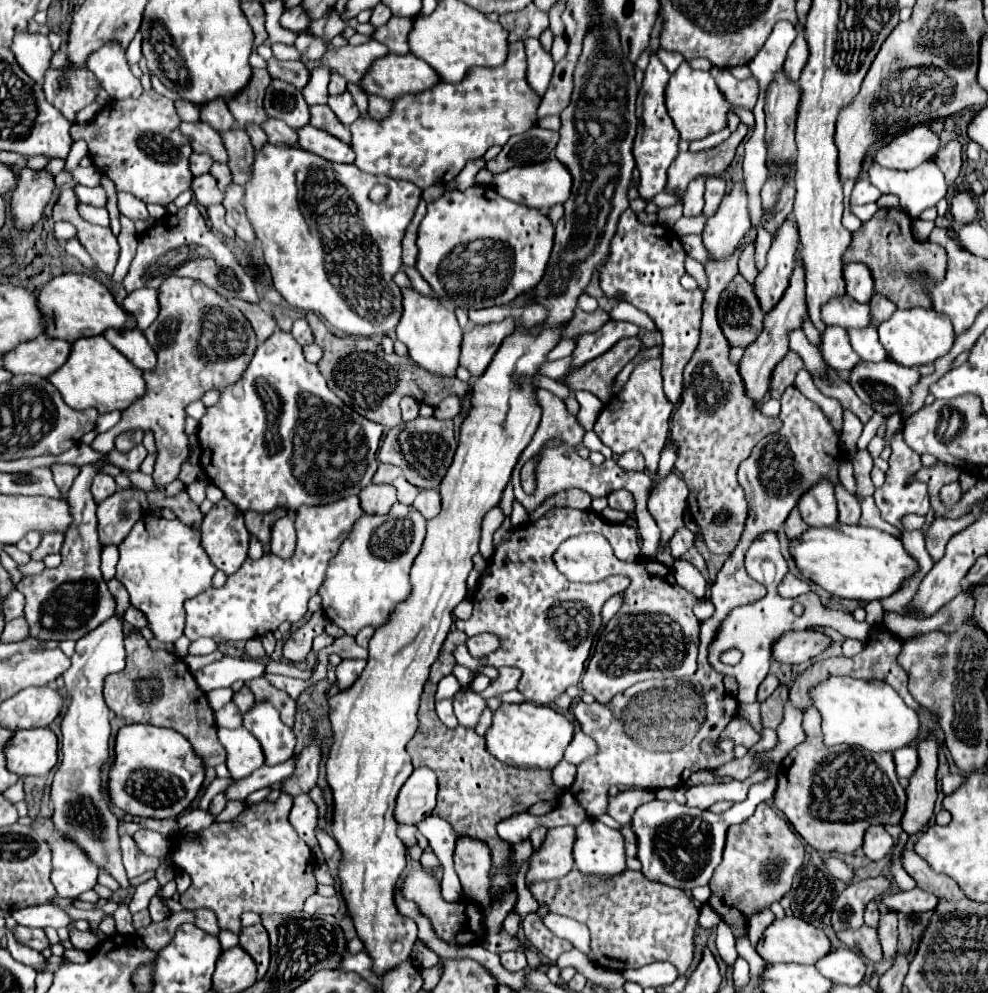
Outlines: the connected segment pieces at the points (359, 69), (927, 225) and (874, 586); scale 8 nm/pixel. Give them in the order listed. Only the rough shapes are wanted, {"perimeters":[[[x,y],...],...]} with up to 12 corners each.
{"perimeters":[[[376,40],[330,48],[308,70],[328,66],[358,84],[368,66],[388,54]],[[933,221],[914,222],[914,237],[926,242],[935,227]],[[808,528],[790,556],[810,582],[862,602],[916,570],[898,538]]]}

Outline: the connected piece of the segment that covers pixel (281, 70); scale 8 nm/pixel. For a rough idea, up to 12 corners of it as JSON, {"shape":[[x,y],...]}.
{"shape":[[268,60],[268,74],[302,90],[310,72],[302,62]]}

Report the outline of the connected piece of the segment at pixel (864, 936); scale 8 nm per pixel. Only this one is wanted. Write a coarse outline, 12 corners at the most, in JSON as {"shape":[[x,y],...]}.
{"shape":[[876,928],[842,930],[838,938],[848,948],[882,960]]}

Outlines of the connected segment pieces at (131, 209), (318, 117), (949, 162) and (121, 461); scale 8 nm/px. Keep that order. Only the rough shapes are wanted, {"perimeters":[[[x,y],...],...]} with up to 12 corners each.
{"perimeters":[[[118,192],[118,210],[130,220],[152,224],[146,204],[132,194]],[[328,106],[310,108],[310,124],[350,144],[350,130]],[[948,142],[938,152],[938,168],[946,184],[960,174],[960,144]],[[136,444],[130,452],[112,450],[110,462],[124,470],[140,470],[148,450]]]}

